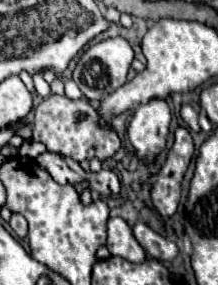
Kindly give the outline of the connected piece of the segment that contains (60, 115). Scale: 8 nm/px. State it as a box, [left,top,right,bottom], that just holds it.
[33,95,121,161]

